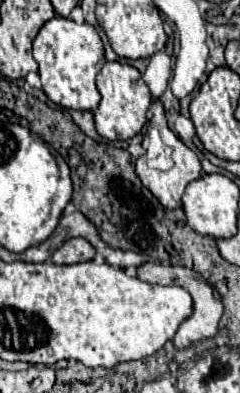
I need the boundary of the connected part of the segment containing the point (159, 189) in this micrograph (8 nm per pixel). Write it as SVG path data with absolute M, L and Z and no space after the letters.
M153 100L153 104L151 104L151 112L153 112L153 116L151 116L151 124L155 124L155 126L159 128L163 142L165 142L165 144L171 144L171 148L175 150L175 166L173 166L171 170L167 170L167 172L151 170L151 168L147 166L147 162L145 162L145 156L141 156L141 158L137 158L135 172L137 172L137 176L141 178L143 186L149 188L151 194L153 194L153 196L155 196L165 208L175 210L175 208L181 206L181 196L183 196L183 192L185 192L185 186L187 186L189 182L201 178L201 164L199 164L199 158L195 156L195 152L189 150L189 148L187 148L187 146L185 146L185 144L183 144L183 142L181 142L181 140L179 140L179 138L167 128L167 122L165 122L165 110L163 110L163 104L161 104L159 100Z

